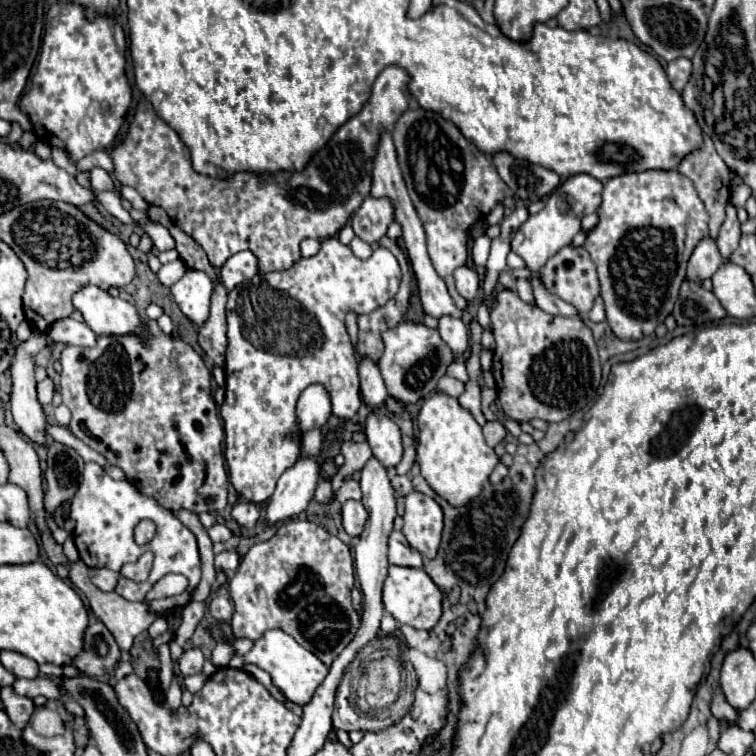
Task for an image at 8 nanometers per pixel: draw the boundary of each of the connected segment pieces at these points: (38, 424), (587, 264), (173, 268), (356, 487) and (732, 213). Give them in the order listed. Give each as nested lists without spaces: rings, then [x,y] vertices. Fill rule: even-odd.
[[[32,332],[30,340],[24,342],[22,346],[18,346],[16,350],[16,358],[10,366],[10,374],[12,374],[12,402],[10,402],[10,410],[14,414],[14,422],[18,424],[18,428],[22,430],[24,436],[28,436],[34,444],[44,446],[46,448],[46,428],[48,428],[48,416],[42,408],[42,404],[36,400],[36,380],[34,380],[34,356],[46,346],[46,336],[42,332]]]
[[[564,246],[564,248],[560,248],[560,252],[556,252],[556,256],[546,260],[546,264],[544,264],[544,268],[540,268],[538,276],[540,276],[542,284],[548,288],[548,292],[562,298],[564,302],[570,302],[580,312],[582,318],[588,316],[596,296],[600,294],[596,264],[592,262],[592,258],[588,256],[588,252],[582,246]]]
[[[176,260],[176,262],[164,264],[164,266],[158,270],[156,276],[158,276],[160,284],[172,286],[178,278],[182,278],[182,274],[184,274],[184,264],[182,264],[182,260]]]
[[[346,478],[344,484],[342,484],[342,488],[336,494],[336,500],[338,502],[344,502],[344,500],[362,500],[360,484],[354,478]]]
[[[728,202],[726,204],[726,220],[716,238],[716,246],[722,256],[722,262],[730,260],[730,254],[738,248],[738,240],[740,240],[740,222],[736,218],[736,208]]]

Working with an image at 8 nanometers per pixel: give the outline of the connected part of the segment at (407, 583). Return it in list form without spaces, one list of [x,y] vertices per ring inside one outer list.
[[[402,566],[388,568],[388,576],[382,588],[382,604],[400,624],[408,624],[422,630],[430,630],[442,616],[440,590],[424,570],[416,570],[416,568],[402,568]]]

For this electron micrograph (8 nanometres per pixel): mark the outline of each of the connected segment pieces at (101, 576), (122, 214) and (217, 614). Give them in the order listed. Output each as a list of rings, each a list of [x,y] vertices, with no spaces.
[[[92,568],[90,570],[90,580],[100,590],[112,592],[116,588],[116,584],[118,584],[118,574],[112,572],[112,570],[108,570],[108,568],[100,568],[100,570],[98,568]]]
[[[96,192],[96,196],[98,196],[100,204],[104,206],[104,210],[106,210],[108,214],[112,214],[114,218],[118,218],[118,220],[124,222],[124,224],[130,224],[130,222],[132,222],[130,214],[122,208],[120,196],[118,196],[116,192]]]
[[[226,594],[212,596],[208,608],[210,608],[210,614],[212,614],[216,620],[220,620],[220,622],[230,622],[230,620],[232,620],[234,606],[232,606],[232,600],[230,600]]]

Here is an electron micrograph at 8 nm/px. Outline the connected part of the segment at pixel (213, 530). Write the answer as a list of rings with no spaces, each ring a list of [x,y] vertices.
[[[216,523],[207,529],[207,532],[212,540],[212,542],[223,542],[226,541],[232,532],[224,525]]]

